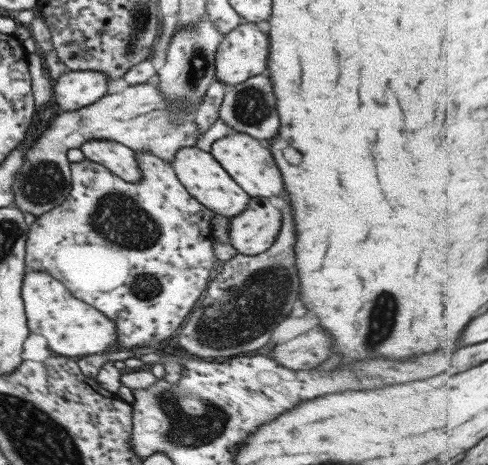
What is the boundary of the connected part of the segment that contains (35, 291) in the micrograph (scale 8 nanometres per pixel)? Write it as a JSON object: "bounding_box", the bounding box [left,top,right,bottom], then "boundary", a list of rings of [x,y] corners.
{"bounding_box":[20,272,116,358],"boundary":[[[24,272],[20,297],[29,331],[39,333],[46,340],[47,349],[57,356],[83,358],[112,350],[116,342],[116,328],[106,316],[92,306],[76,299],[56,278],[46,272]]]}

